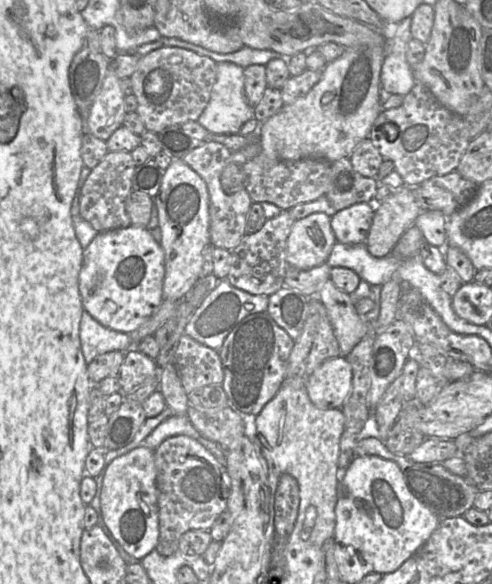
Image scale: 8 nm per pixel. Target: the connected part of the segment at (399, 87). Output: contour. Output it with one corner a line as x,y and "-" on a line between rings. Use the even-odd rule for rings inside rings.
411,16
404,18
390,30
381,30
386,38
386,56
382,64
380,83
385,94
405,96
416,84
412,68
407,62
407,45
412,39

